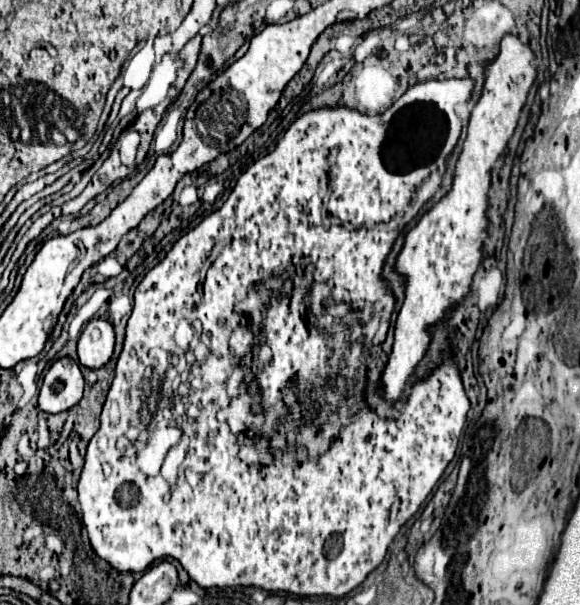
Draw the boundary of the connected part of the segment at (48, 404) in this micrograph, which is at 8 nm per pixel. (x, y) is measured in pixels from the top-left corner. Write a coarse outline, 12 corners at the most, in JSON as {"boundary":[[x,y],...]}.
{"boundary":[[63,357],[43,377],[39,407],[61,413],[83,397],[79,365]]}

